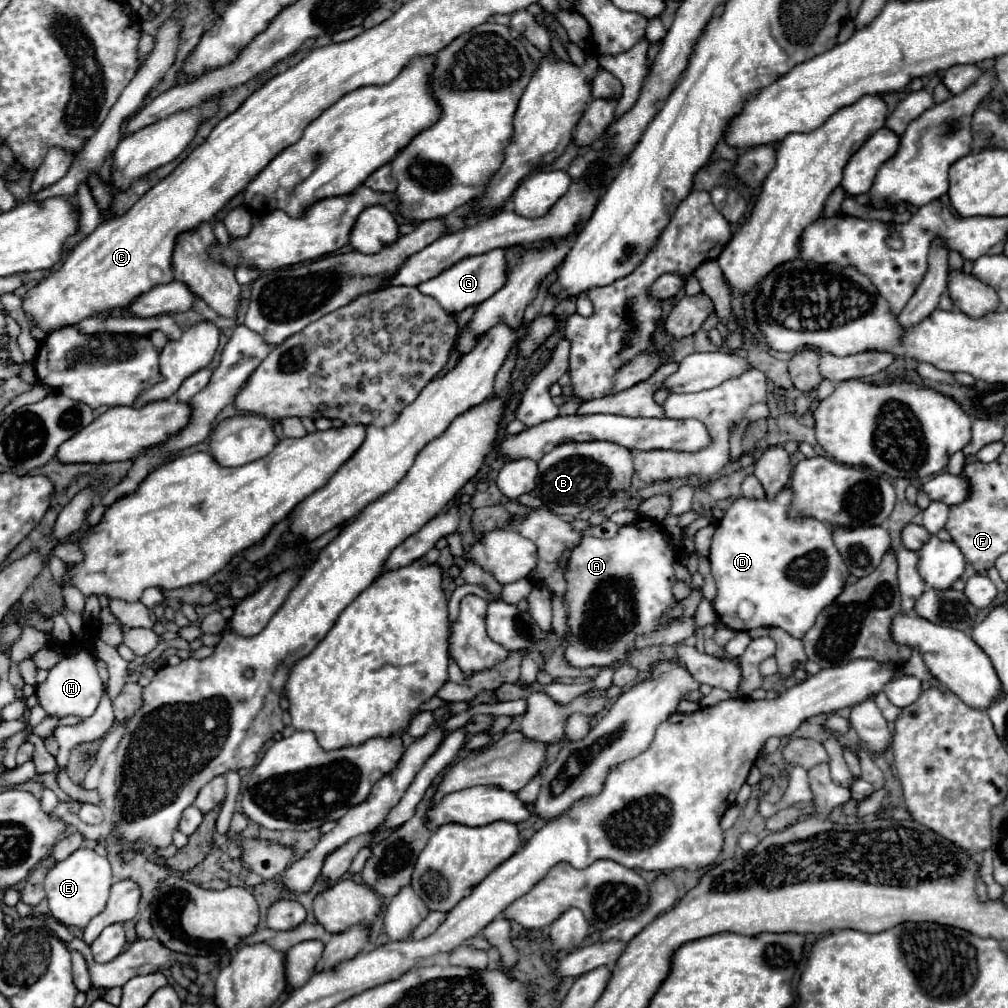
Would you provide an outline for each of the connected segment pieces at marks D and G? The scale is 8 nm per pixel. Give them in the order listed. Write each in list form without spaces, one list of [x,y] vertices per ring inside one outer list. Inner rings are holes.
[[[790,487],[782,489],[774,499],[748,499],[748,497],[740,497],[732,503],[732,507],[724,513],[724,517],[720,519],[718,527],[716,527],[716,533],[712,537],[712,547],[710,547],[710,573],[712,573],[712,579],[716,583],[716,597],[712,601],[714,605],[714,611],[720,619],[722,625],[734,629],[734,631],[750,631],[750,629],[756,629],[756,627],[780,627],[784,629],[786,633],[790,633],[792,637],[798,637],[802,639],[806,635],[806,631],[816,623],[816,617],[820,611],[824,611],[844,589],[844,583],[848,579],[848,571],[842,563],[842,557],[838,555],[836,547],[834,547],[834,541],[832,541],[832,531],[828,531],[828,527],[824,523],[818,523],[816,519],[788,519],[786,511],[788,511],[788,503],[792,499],[792,491]]]
[[[494,249],[484,255],[466,257],[460,263],[456,263],[454,267],[442,271],[438,277],[420,283],[418,289],[424,295],[434,297],[448,313],[460,313],[462,309],[466,309],[470,305],[480,305],[482,301],[486,301],[488,297],[492,297],[496,291],[500,291],[506,285],[508,271],[510,271],[506,257],[508,257],[506,249]]]

